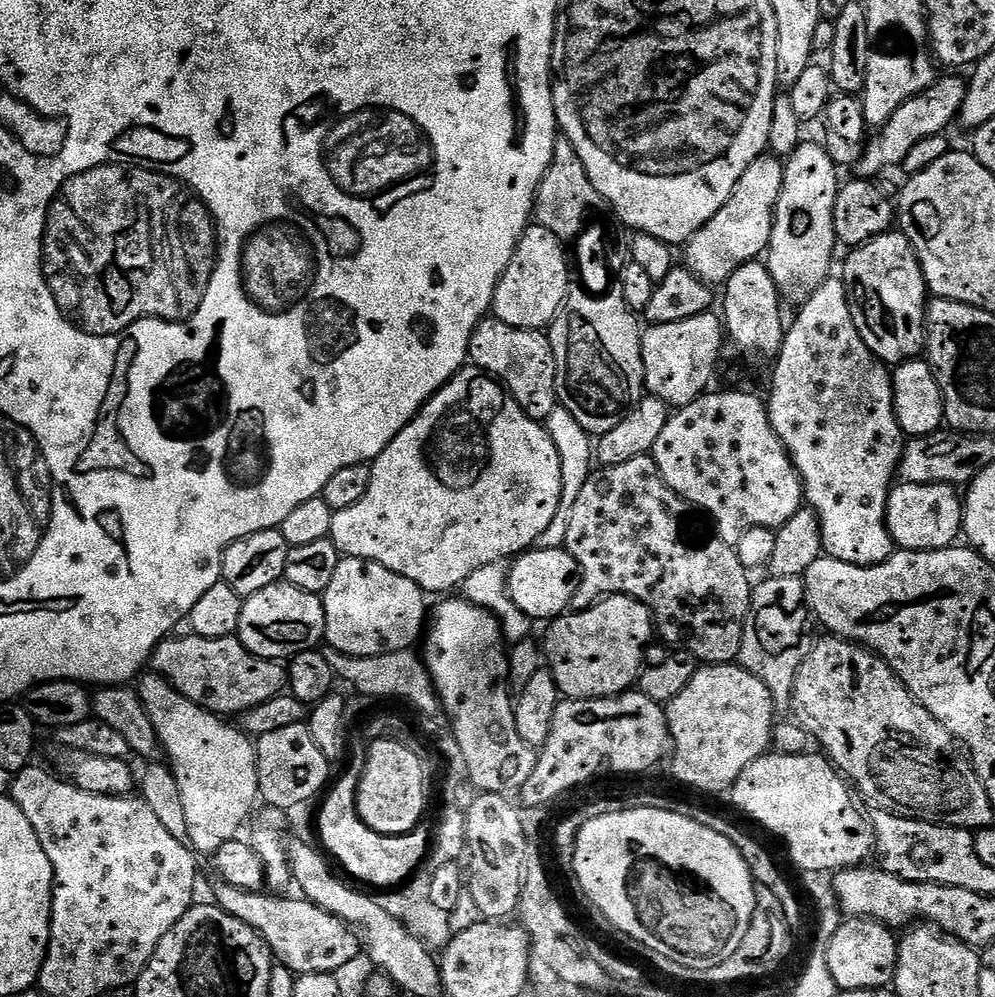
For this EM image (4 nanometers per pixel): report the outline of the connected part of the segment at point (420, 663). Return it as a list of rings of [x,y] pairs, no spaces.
[[[329,651],[327,653],[328,665],[333,673],[340,676],[348,684],[353,684],[355,691],[362,695],[370,695],[373,698],[379,696],[397,696],[408,704],[417,708],[417,713],[436,714],[441,711],[440,697],[432,686],[432,680],[428,676],[428,669],[424,667],[424,661],[415,651],[391,652],[385,656],[343,656],[340,652]]]

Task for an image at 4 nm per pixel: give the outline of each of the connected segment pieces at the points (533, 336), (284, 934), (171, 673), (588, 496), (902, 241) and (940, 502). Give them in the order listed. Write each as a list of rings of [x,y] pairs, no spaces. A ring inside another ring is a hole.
[[[485,318],[480,321],[480,324],[474,330],[472,341],[468,347],[468,355],[475,367],[487,372],[489,376],[499,380],[504,385],[508,395],[518,402],[518,406],[522,406],[522,410],[530,418],[541,422],[547,421],[548,415],[558,407],[554,350],[552,349],[552,343],[548,341],[548,337],[543,331],[535,328],[515,328],[501,320]]]
[[[226,883],[217,885],[215,889],[216,906],[259,933],[267,942],[268,948],[273,952],[273,957],[279,963],[287,966],[295,975],[328,972],[334,974],[361,953],[362,949],[356,933],[347,924],[342,923],[337,916],[329,914],[328,911],[322,910],[317,904],[310,903],[308,900],[303,898],[297,898],[296,900],[263,891],[248,892],[238,890],[237,887],[230,887]]]
[[[189,634],[186,638],[165,638],[158,647],[153,648],[150,668],[155,675],[161,676],[186,698],[190,698],[190,702],[221,718],[239,717],[254,706],[262,706],[262,702],[270,702],[270,698],[281,695],[286,688],[285,665],[279,660],[267,660],[250,654],[250,650],[246,650],[246,646],[236,636],[202,638]]]
[[[652,455],[630,458],[630,462],[622,462],[618,466],[610,466],[609,468],[597,467],[586,482],[586,486],[582,486],[582,491],[578,493],[578,499],[574,502],[574,510],[570,514],[570,527],[566,529],[566,542],[563,547],[572,555],[574,562],[578,562],[580,567],[580,585],[578,586],[578,594],[574,594],[572,599],[571,611],[584,612],[587,608],[596,605],[598,601],[605,600],[607,596],[629,596],[638,602],[642,602],[652,611],[654,628],[659,639],[661,636],[666,643],[672,644],[668,646],[673,649],[689,652],[694,659],[704,666],[730,664],[739,661],[744,627],[748,621],[750,606],[752,605],[754,584],[753,581],[748,581],[749,569],[744,568],[742,562],[738,562],[735,547],[722,542],[719,536],[710,534],[709,525],[707,523],[704,525],[702,521],[695,520],[695,516],[698,516],[697,509],[693,508],[687,500],[680,499],[674,490],[670,490],[670,486],[662,478],[662,474],[656,465],[656,459]]]
[[[889,230],[847,254],[842,279],[850,314],[862,342],[889,366],[917,359],[926,348],[926,309],[930,293],[911,242],[903,232]]]
[[[897,483],[888,496],[888,529],[893,545],[910,552],[936,552],[961,539],[964,505],[961,493],[950,484]]]

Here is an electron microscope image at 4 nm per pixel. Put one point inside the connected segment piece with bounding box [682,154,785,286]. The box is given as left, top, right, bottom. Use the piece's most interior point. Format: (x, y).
(740, 232)

